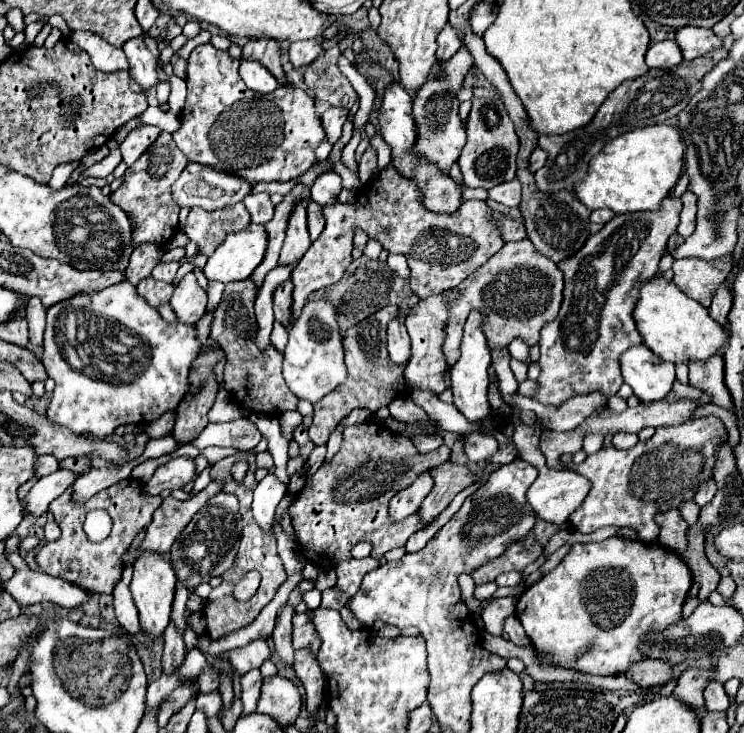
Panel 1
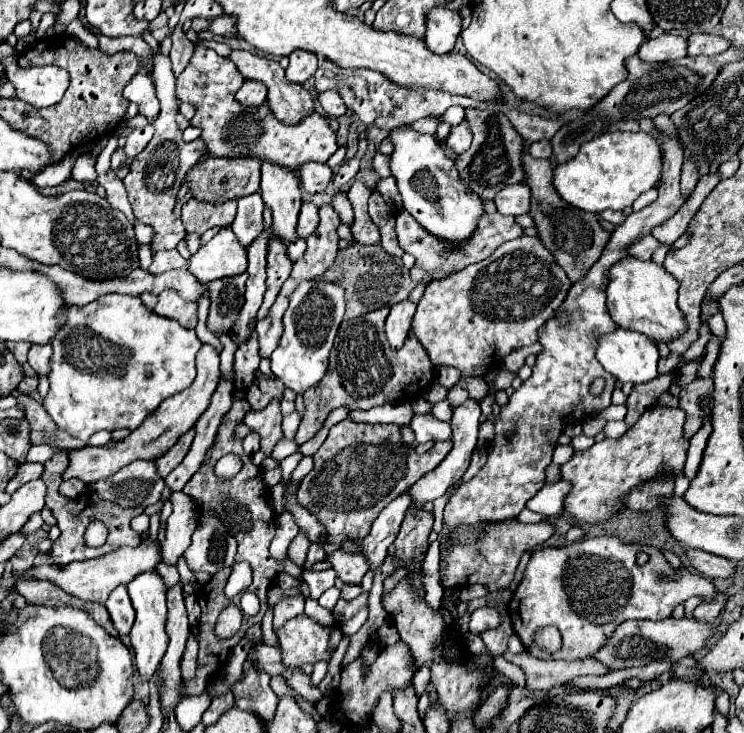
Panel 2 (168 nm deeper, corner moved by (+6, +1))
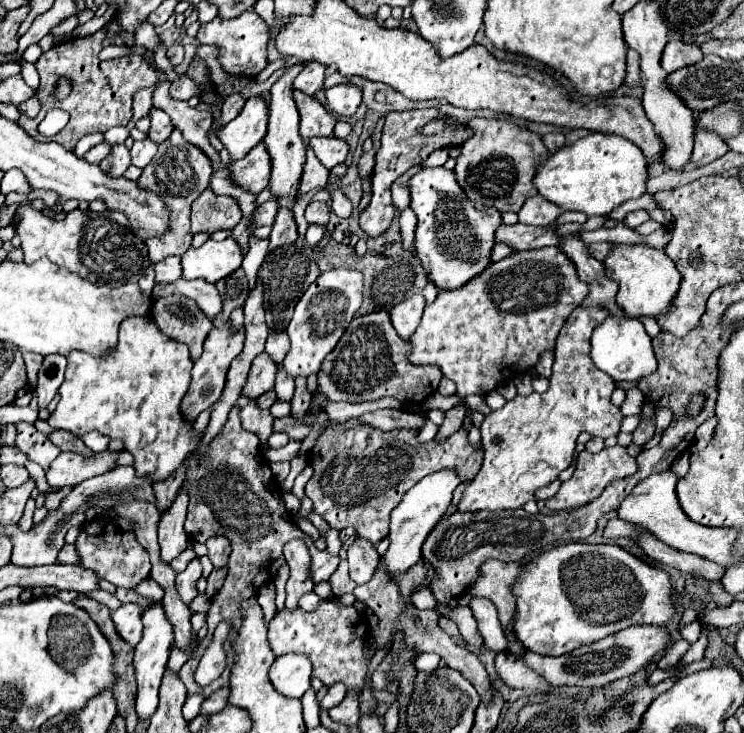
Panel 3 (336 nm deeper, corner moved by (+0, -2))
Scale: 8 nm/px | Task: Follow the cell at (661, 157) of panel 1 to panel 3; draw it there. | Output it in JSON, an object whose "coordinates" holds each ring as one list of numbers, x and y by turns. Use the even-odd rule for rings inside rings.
{"coordinates":[[593,133,547,157,535,175,535,187,545,199,567,211,581,211,587,217,609,215,625,201,647,193,647,171,649,161,635,143,621,135]]}

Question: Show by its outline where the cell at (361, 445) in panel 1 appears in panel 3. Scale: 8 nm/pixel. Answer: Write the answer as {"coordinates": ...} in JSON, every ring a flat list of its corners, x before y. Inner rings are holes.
{"coordinates":[[353,427,351,431,323,431,317,439,317,445,309,453,309,463,313,467,313,477,309,479,305,493,313,501,313,511,319,513,333,529,341,531,345,527,353,527,359,537,373,541,375,545,389,535,389,515,399,505,399,499,425,475,439,469,457,469,461,477,473,479,483,463,483,449,473,449,467,441,467,431,459,429,445,441,429,441,419,443,417,431,409,429,393,429,381,431,377,427]]}

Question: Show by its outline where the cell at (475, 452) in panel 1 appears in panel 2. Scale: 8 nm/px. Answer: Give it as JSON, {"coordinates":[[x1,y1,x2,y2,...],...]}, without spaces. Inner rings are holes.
{"coordinates":[[415,414,411,418,411,430,417,436,417,444,429,442,429,440,451,440,451,426,449,422,437,420,433,414]]}

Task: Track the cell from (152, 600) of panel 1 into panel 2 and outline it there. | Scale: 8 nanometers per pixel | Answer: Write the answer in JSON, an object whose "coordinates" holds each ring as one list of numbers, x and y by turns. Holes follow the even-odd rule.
{"coordinates":[[151,570,151,572,143,572,141,576,137,576,137,580,131,580,127,584,127,590,131,596,133,608,137,612,135,624,131,628,131,646,135,650,135,662,137,662,139,674,145,682,149,682,151,676,155,674,165,650,167,650,167,644,169,644,169,636,165,632,165,620,167,620,165,592,167,592,167,586,165,586,163,578]]}

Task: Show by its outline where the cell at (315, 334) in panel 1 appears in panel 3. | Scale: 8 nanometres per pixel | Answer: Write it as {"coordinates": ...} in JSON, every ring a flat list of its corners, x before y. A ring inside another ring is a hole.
{"coordinates":[[329,269,317,277,315,283,303,293,299,303,295,305,293,317,287,325,287,335,291,339,291,349,285,355,281,367,291,377,309,377,311,373,319,373,323,359,335,349,343,331,349,327,353,313,361,307,363,293,363,275,353,269]]}

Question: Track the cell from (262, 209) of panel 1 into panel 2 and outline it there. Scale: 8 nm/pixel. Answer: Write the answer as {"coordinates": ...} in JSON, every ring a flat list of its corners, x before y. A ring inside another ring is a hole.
{"coordinates":[[261,194,239,198,239,210,231,230,243,248,249,248,253,240,263,232,263,208,265,204,261,200]]}

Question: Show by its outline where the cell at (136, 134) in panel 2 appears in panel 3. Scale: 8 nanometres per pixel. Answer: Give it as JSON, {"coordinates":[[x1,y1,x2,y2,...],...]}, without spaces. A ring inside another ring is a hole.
{"coordinates":[[143,139,143,141,135,141,133,147,131,147,131,159,133,159,133,165,135,167,145,167,153,155,157,153,157,145,151,143,151,139]]}

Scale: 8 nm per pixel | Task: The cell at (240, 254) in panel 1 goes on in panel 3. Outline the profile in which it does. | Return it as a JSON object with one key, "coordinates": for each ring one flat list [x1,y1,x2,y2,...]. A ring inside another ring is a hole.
{"coordinates":[[229,235,223,241,207,239,199,249,187,249,181,257,183,279,207,279,217,283,241,267,243,251]]}

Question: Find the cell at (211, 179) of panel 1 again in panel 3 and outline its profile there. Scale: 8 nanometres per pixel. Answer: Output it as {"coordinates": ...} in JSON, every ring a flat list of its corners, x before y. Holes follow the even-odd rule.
{"coordinates":[[259,143,259,147,253,147,247,157,237,159,235,163,229,165,229,175,233,183,239,183,245,191,251,191,253,195,259,195,267,187,269,179,269,155]]}

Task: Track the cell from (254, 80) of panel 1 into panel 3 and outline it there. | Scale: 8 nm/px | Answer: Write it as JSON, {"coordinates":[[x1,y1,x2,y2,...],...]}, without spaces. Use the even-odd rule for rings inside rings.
{"coordinates":[[253,95,243,105,241,113,219,131,219,139,231,155,231,161,245,157,267,133,267,101]]}

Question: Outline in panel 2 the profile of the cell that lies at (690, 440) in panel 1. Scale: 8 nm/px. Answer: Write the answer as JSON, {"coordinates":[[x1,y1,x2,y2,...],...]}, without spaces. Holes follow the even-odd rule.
{"coordinates":[[647,408,637,424,617,440,595,442,589,450,575,452,573,458,561,466,563,480,571,482,565,498,565,510,581,522,599,524,621,510,623,496,633,488,665,472,669,476,683,474,685,454,689,442,683,440,685,412,681,408]]}

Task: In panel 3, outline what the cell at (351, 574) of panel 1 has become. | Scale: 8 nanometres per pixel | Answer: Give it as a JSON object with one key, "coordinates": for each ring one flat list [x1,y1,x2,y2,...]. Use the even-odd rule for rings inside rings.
{"coordinates":[[357,539,347,551,347,561,349,561,351,579,357,585,363,585,373,577,373,571,379,561,379,553,375,551,375,545,371,541]]}

